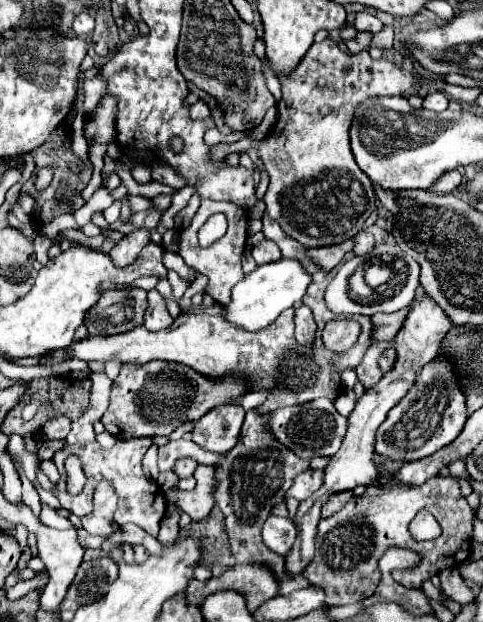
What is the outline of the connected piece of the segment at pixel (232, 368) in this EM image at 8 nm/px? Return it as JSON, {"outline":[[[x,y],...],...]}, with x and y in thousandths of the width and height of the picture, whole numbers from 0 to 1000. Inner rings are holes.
{"outline":[[[605,495],[588,498],[559,524],[534,531],[534,534],[509,534],[505,527],[493,527],[489,521],[427,508],[427,505],[377,505],[369,511],[369,521],[356,521],[344,531],[311,534],[298,531],[298,524],[286,524],[269,534],[240,537],[240,540],[178,540],[170,547],[157,547],[149,553],[149,572],[166,576],[174,582],[207,579],[248,579],[253,585],[302,585],[315,579],[348,579],[348,582],[373,582],[406,598],[451,608],[464,601],[489,601],[489,605],[513,605],[526,614],[522,627],[555,624],[555,614],[571,608],[571,614],[584,605],[584,579],[596,569],[629,572],[638,563],[629,556],[613,553],[609,543],[609,514],[605,514]]]}

